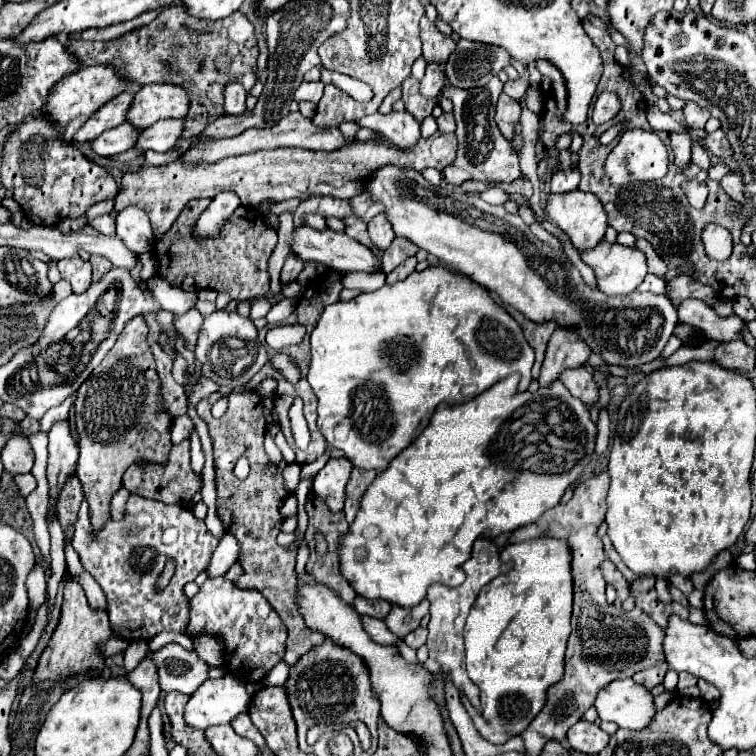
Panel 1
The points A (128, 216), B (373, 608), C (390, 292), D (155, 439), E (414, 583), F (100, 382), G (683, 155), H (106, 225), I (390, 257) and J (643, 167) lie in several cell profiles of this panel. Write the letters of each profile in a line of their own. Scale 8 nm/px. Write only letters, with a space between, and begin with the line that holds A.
A
B
C
D F
E
G
H
I
J

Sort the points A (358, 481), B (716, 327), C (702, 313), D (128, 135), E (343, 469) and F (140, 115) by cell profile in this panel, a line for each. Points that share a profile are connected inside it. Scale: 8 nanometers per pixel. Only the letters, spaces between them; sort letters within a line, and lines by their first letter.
A
B C
D
E
F

